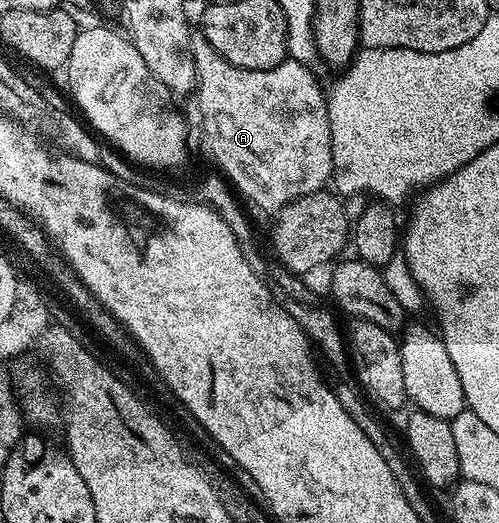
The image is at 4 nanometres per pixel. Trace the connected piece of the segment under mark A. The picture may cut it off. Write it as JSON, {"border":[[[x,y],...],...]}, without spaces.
{"border":[[[203,32],[192,33],[190,47],[197,69],[194,97],[200,100],[204,133],[212,144],[212,153],[224,168],[223,176],[241,198],[249,197],[260,209],[279,211],[302,195],[321,192],[332,179],[332,144],[325,90],[320,90],[311,68],[300,61],[286,59],[278,67],[243,69],[231,65],[210,43]]]}

